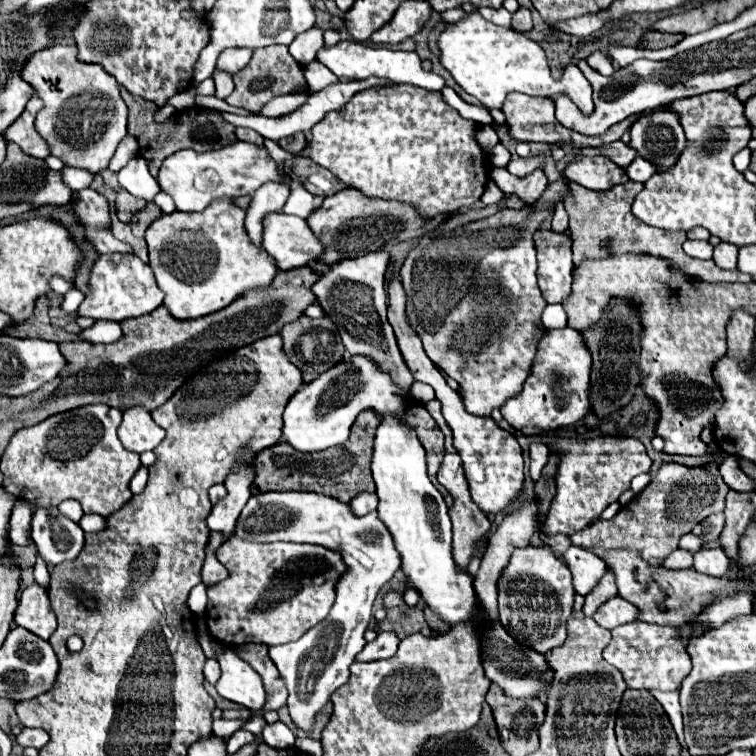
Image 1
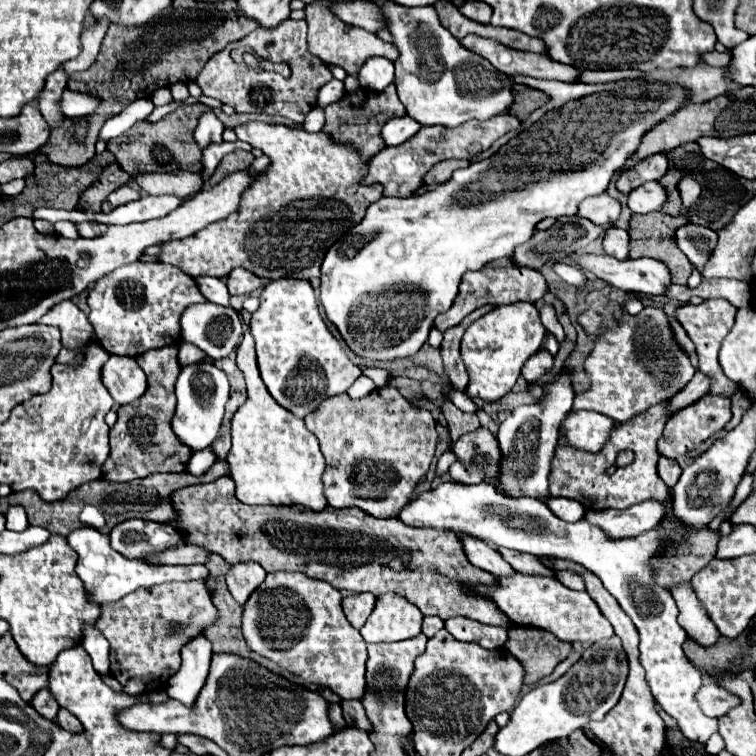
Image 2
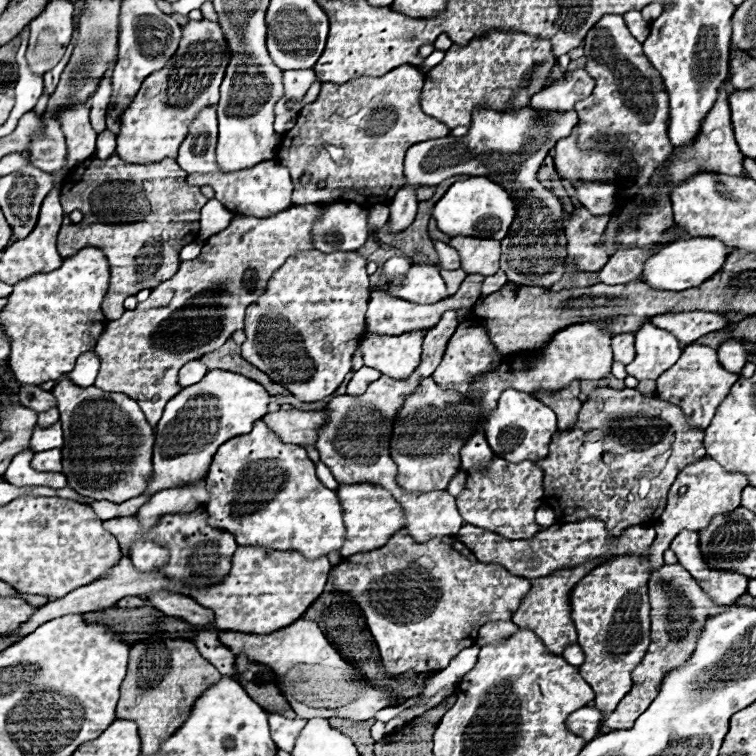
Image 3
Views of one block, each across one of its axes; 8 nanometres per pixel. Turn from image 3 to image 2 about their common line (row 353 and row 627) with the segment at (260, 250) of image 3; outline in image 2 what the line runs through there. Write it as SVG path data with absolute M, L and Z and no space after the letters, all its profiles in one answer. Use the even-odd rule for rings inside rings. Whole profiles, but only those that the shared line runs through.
M210 578L192 580L192 582L168 582L152 588L140 588L134 594L124 596L120 602L104 604L102 616L96 622L96 628L110 642L110 672L124 686L128 694L148 694L152 690L162 690L168 684L168 678L176 674L180 668L180 650L190 642L190 638L198 638L204 630L218 622L218 610L212 604L212 588Z

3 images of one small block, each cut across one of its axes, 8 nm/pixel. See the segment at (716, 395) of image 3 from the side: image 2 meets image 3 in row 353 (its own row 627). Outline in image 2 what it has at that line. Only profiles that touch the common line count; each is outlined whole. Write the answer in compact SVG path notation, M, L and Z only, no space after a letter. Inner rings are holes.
M682 584L672 590L672 596L678 604L678 624L686 630L686 634L694 640L698 640L702 646L712 646L720 632L716 624L708 618L704 606L698 602L694 590L690 584Z

